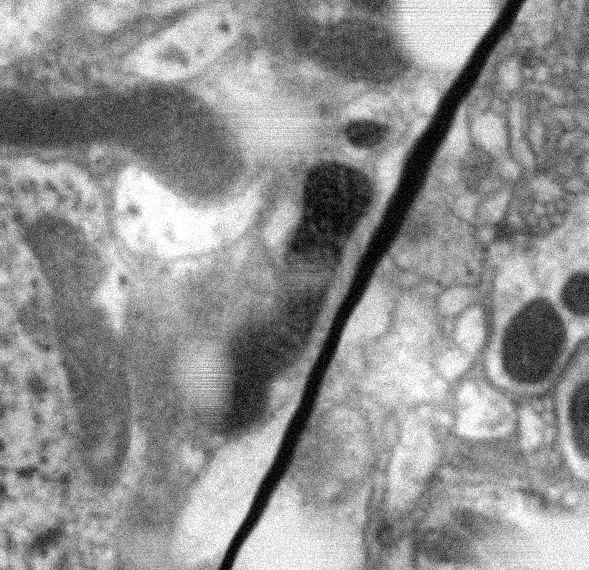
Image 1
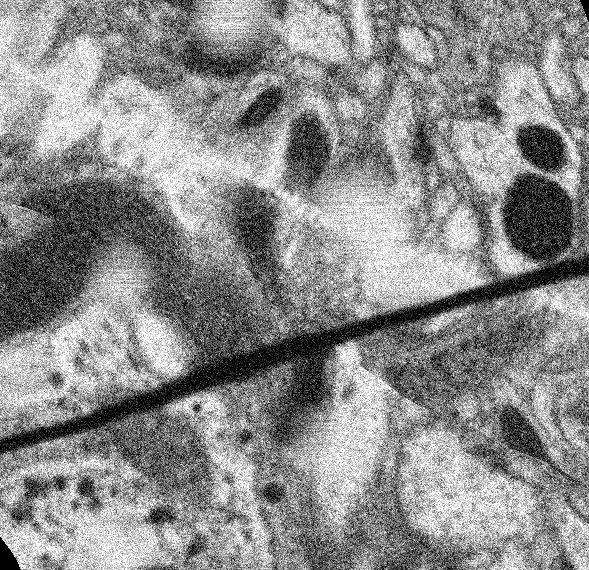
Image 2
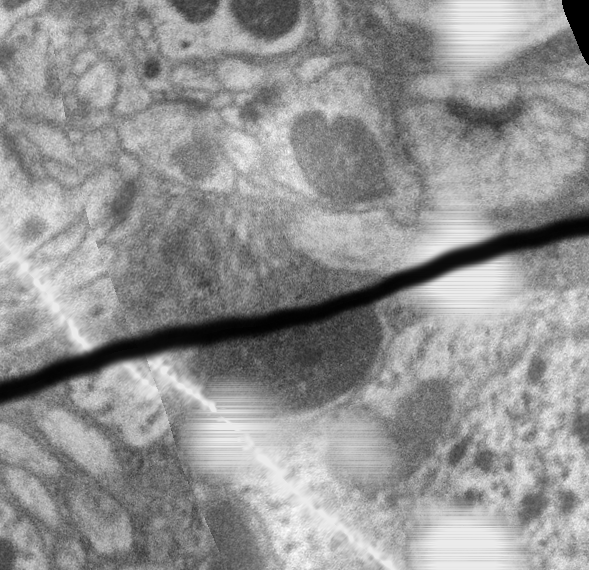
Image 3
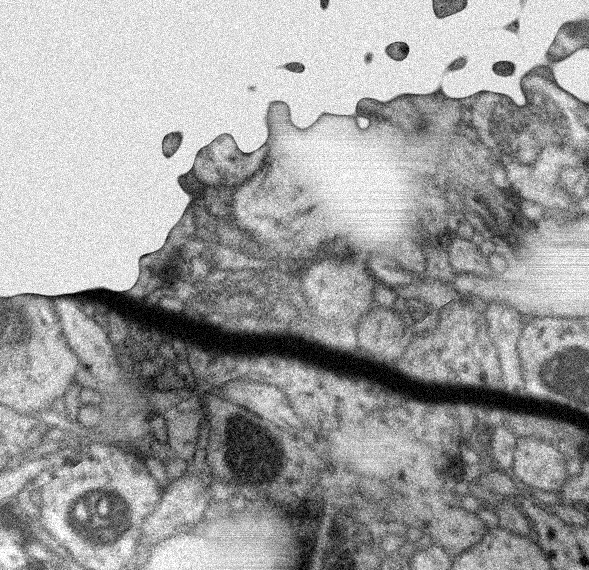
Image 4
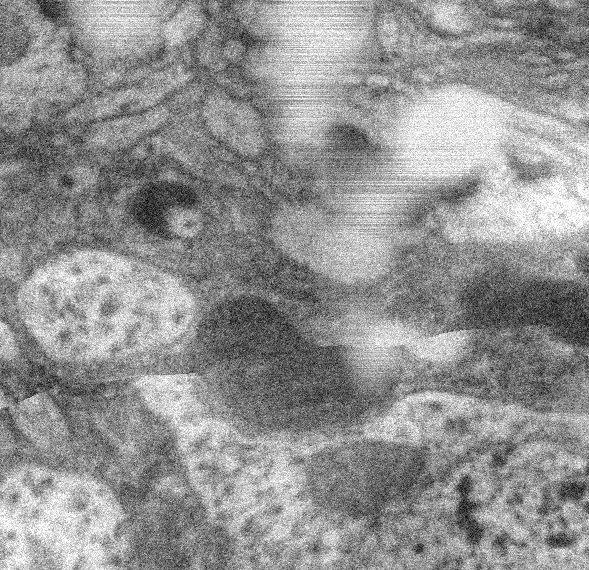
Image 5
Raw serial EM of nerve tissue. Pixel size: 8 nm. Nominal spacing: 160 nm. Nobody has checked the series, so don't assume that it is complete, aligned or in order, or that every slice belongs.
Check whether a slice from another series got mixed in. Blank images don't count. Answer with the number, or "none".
4

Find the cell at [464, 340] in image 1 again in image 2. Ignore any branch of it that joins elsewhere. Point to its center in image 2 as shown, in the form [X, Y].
[462, 225]

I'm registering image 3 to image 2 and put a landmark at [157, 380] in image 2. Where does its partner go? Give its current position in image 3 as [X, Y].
[311, 437]

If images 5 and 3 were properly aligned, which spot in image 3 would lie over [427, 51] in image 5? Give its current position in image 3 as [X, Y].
[359, 6]

